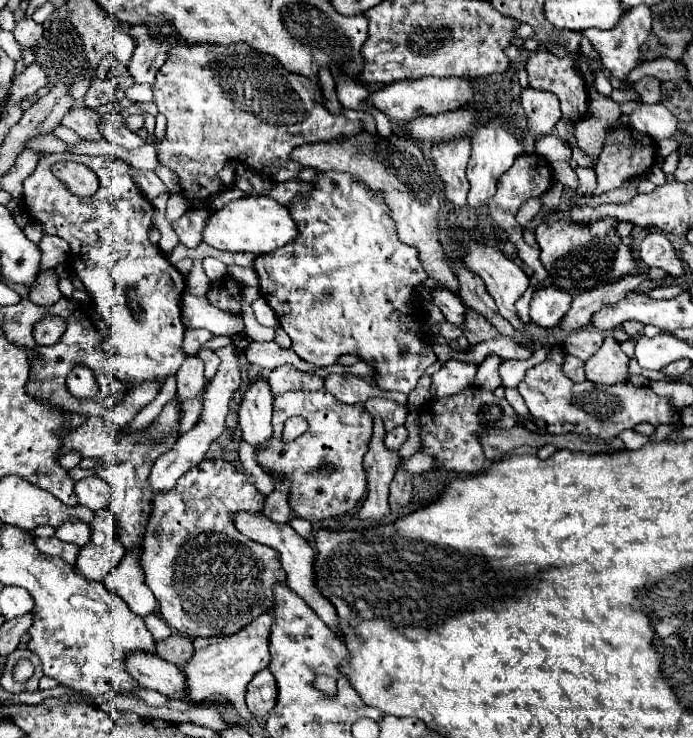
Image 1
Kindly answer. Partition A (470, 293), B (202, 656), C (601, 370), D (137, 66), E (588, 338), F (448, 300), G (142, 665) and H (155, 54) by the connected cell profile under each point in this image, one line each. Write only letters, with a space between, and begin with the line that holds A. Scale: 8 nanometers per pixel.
A
B
C
D H
E
F
G

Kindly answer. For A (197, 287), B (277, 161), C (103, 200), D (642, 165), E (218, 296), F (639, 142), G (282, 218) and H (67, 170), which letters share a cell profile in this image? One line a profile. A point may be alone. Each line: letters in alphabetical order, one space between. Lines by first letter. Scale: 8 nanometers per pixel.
A
B
C
D F
E
G
H

